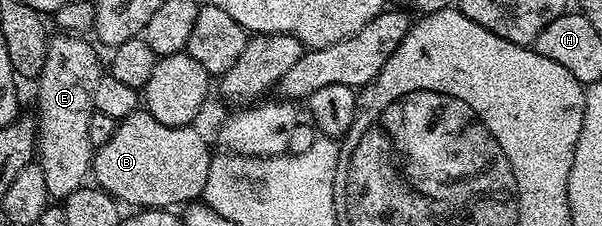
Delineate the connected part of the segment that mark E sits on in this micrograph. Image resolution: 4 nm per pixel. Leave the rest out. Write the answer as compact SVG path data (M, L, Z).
M55 34L47 41L45 64L37 77L39 89L35 92L35 100L39 103L37 115L37 162L45 174L45 186L48 197L52 201L66 200L73 190L84 187L86 178L93 168L93 146L89 142L89 118L96 111L93 102L93 90L97 90L97 82L105 74L105 68L99 65L99 56L95 53L96 45L90 39L80 38L75 34Z

